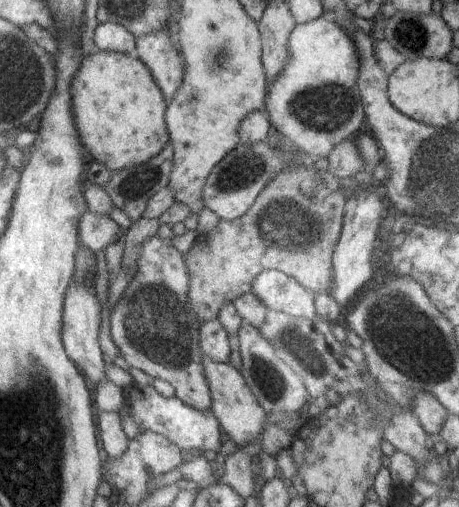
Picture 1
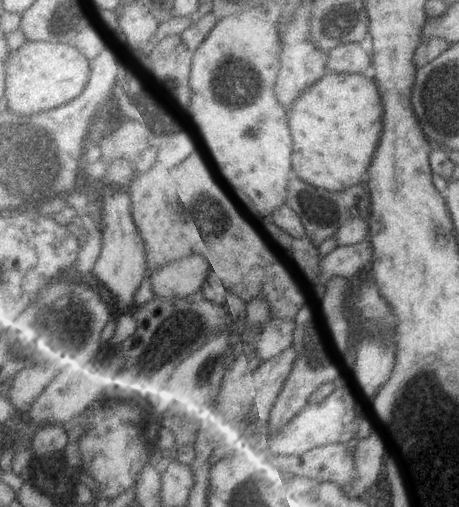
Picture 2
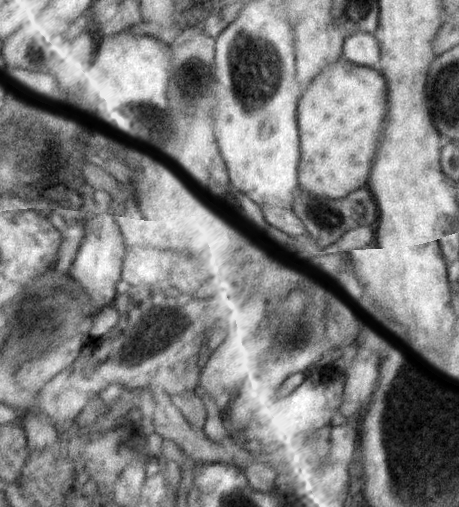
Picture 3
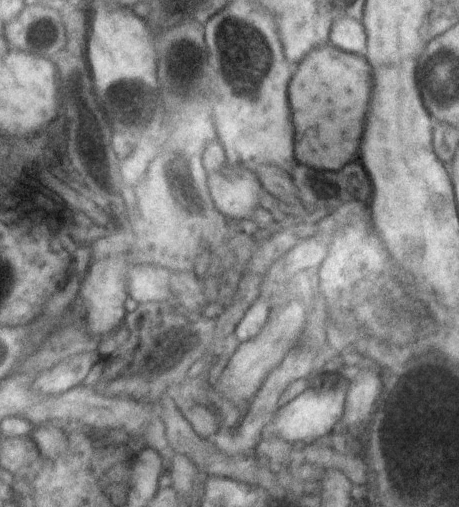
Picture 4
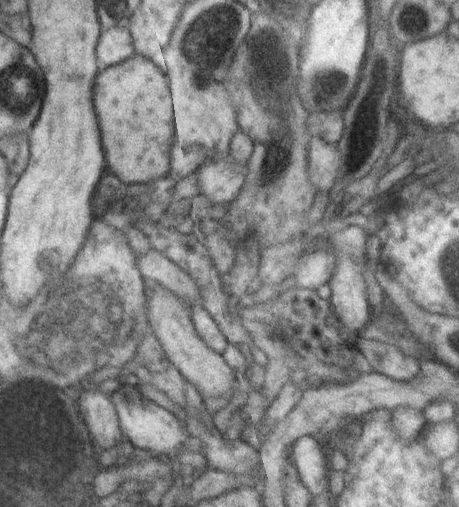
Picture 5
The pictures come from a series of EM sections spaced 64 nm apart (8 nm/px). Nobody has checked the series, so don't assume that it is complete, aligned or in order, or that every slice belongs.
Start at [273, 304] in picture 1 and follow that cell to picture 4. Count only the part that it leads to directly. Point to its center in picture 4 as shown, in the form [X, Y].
[148, 284]

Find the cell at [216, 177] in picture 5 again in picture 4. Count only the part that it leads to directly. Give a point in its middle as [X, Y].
[235, 193]

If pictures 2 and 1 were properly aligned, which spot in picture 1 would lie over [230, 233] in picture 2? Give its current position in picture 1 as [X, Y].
[254, 227]

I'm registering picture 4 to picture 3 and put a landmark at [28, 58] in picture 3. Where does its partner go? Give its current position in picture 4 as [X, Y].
[29, 45]

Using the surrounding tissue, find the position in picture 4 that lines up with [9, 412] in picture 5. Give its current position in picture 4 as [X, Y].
[453, 400]

